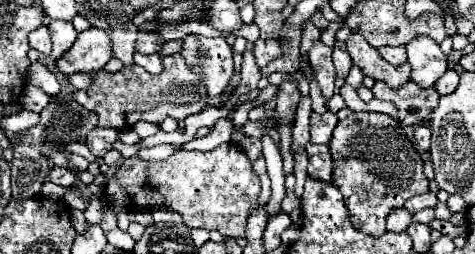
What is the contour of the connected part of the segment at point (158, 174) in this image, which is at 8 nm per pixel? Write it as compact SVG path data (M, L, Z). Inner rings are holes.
M221 144L215 150L209 152L175 152L167 160L161 162L141 162L137 158L129 158L119 166L111 178L111 182L105 188L107 194L107 208L105 218L101 222L101 228L113 230L117 228L117 212L121 208L171 208L173 212L183 216L183 222L189 228L205 228L205 230L219 230L223 236L231 238L245 238L245 224L247 224L247 212L257 202L261 184L259 176L255 174L251 162L247 160L245 152L239 152L233 144Z

